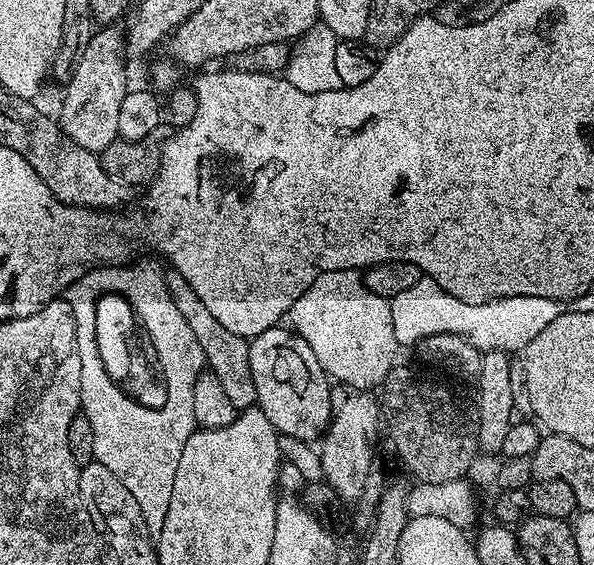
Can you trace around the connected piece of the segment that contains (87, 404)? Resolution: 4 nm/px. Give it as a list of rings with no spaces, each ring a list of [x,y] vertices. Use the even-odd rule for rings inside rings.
[[[95,267],[82,274],[73,285],[70,286],[66,300],[72,307],[73,322],[76,323],[76,345],[77,354],[80,355],[80,399],[82,400],[80,409],[84,416],[88,419],[88,423],[92,426],[94,432],[94,460],[104,463],[104,467],[108,467],[108,471],[112,471],[112,475],[116,475],[116,479],[120,479],[120,483],[124,483],[124,487],[128,487],[128,491],[132,491],[132,499],[136,499],[136,507],[140,507],[140,515],[144,519],[146,524],[147,534],[156,535],[160,531],[160,527],[164,527],[164,519],[168,515],[168,502],[172,500],[172,479],[176,479],[176,463],[180,463],[180,451],[184,447],[184,443],[188,438],[192,430],[195,428],[194,416],[192,415],[192,391],[194,390],[194,384],[196,379],[204,372],[204,366],[206,365],[206,356],[204,351],[200,347],[200,343],[196,343],[196,335],[192,335],[192,327],[188,327],[188,322],[184,320],[184,315],[180,315],[180,307],[176,307],[176,303],[170,297],[170,292],[166,286],[165,276],[160,272],[157,273],[154,269],[122,269],[126,267]],[[108,291],[116,291],[118,295],[126,297],[131,301],[136,312],[141,319],[145,322],[147,327],[147,335],[151,337],[151,348],[157,355],[159,355],[159,366],[164,367],[166,370],[166,377],[170,385],[170,402],[165,412],[158,414],[156,412],[146,412],[146,409],[140,409],[137,405],[131,404],[130,401],[123,400],[122,396],[119,396],[118,391],[113,389],[110,385],[110,381],[107,380],[105,373],[102,372],[102,365],[99,365],[99,356],[95,352],[95,344],[92,343],[92,315],[95,311],[95,300],[97,297]]]

